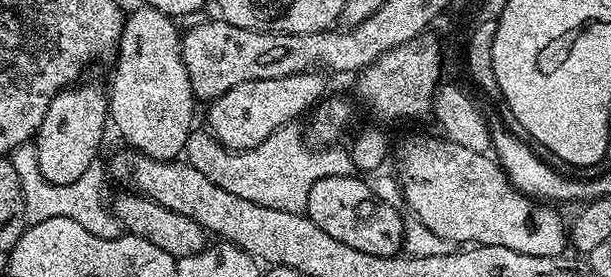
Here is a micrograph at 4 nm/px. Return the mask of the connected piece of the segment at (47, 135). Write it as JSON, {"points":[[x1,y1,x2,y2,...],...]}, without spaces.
{"points":[[85,82,67,87,53,98,35,136,39,173,43,173,51,185,71,185,71,181,79,181,100,156,97,154,105,139,105,123,107,127,110,122,109,97,104,86]]}

